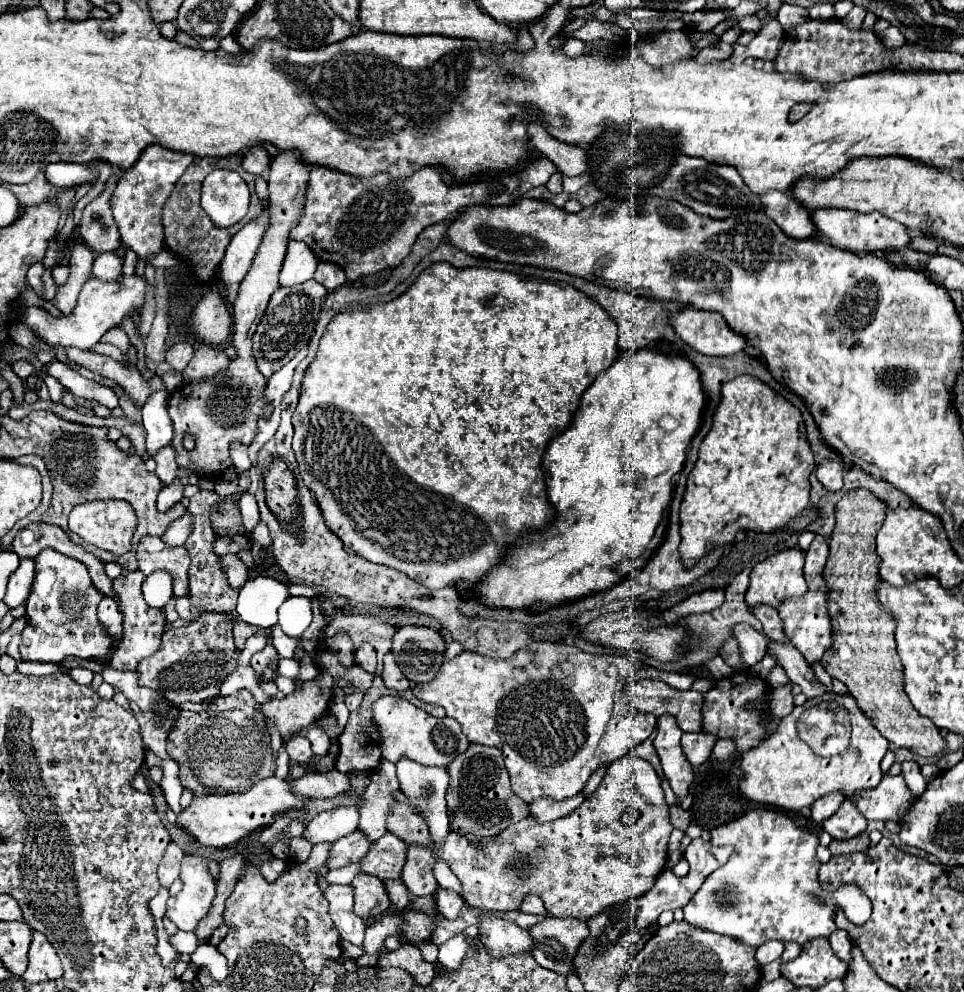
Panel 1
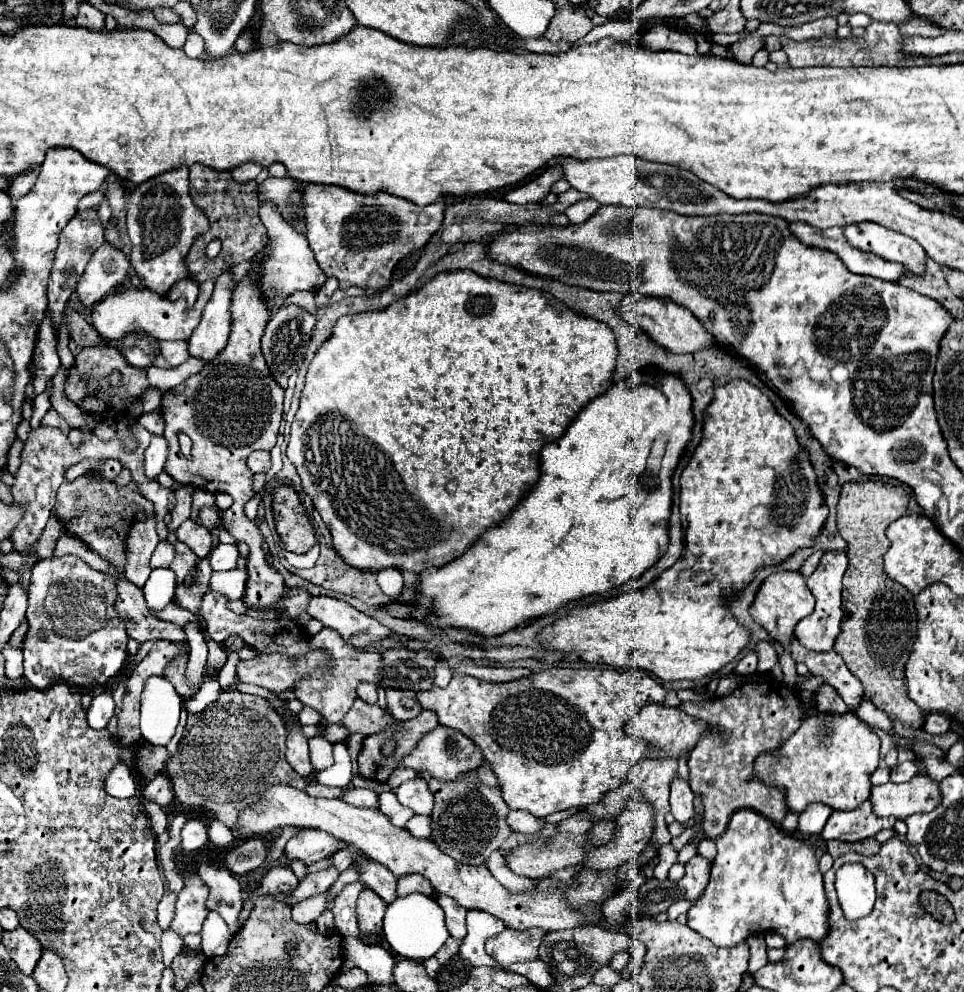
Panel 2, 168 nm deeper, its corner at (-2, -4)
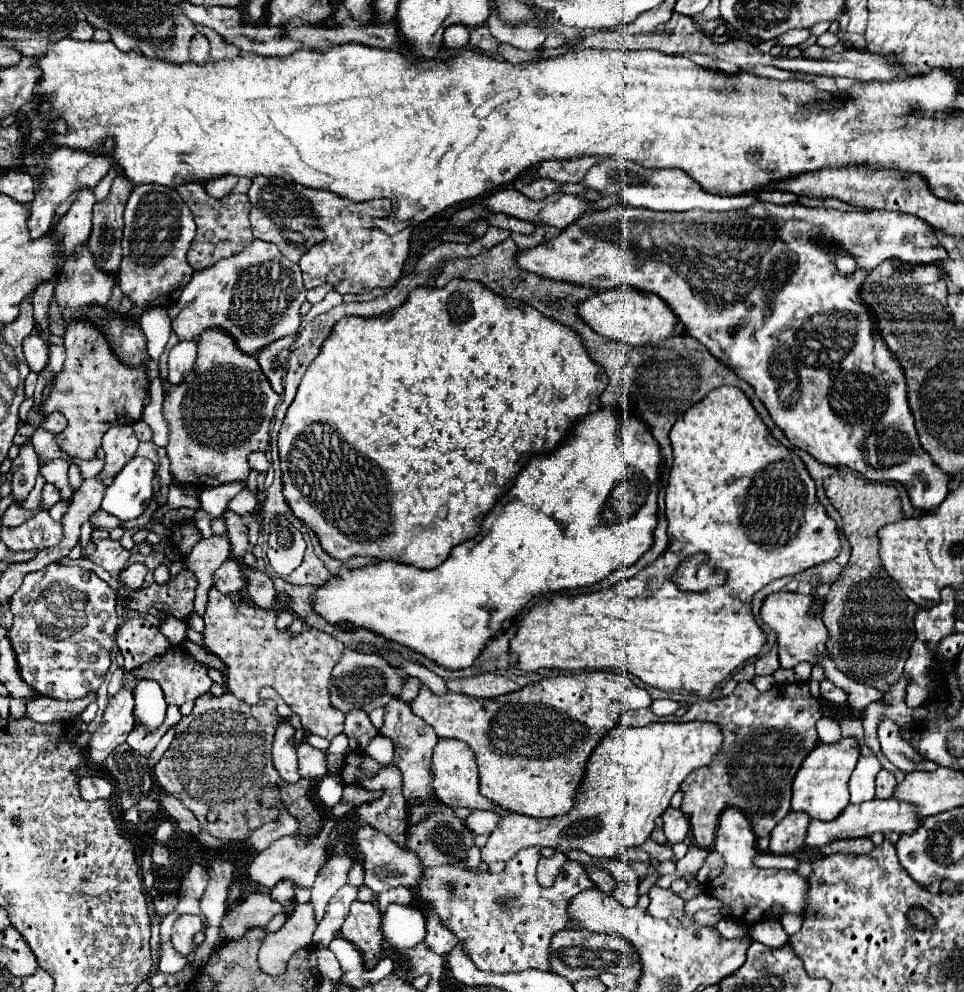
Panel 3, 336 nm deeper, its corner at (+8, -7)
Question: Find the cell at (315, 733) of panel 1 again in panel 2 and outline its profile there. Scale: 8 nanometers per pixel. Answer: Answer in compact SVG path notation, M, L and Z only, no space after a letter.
M323 736L311 738L309 750L311 750L311 764L317 772L325 770L333 764L333 744L329 740L325 740Z

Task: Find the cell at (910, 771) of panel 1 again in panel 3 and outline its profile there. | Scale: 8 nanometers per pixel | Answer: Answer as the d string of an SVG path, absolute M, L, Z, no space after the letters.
M887 769L879 771L879 775L877 775L877 791L875 791L875 797L877 797L877 799L887 799L887 797L891 797L893 791L895 791L895 785L897 785L897 781L895 781L893 773L889 773Z

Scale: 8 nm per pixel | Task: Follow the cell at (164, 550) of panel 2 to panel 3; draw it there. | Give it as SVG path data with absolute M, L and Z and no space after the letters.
M133 563L121 571L121 583L125 589L139 589L145 581L147 567L141 563Z

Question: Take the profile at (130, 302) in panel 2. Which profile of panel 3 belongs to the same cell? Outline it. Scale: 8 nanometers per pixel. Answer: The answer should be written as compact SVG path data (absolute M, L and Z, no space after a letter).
M255 239L249 247L245 247L241 253L221 259L211 267L205 267L201 271L195 271L191 281L187 283L185 291L177 299L173 307L169 307L169 317L173 323L173 331L181 341L185 339L197 339L201 331L205 329L221 329L227 335L233 337L237 343L237 349L241 349L245 355L257 355L261 347L267 347L269 343L283 339L285 335L295 335L301 323L299 307L305 301L307 289L301 281L301 269L299 265L291 263L281 255L277 245L265 243Z

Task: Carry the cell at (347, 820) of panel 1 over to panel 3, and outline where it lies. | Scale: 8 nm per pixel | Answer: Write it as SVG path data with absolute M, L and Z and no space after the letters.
M327 819L324 823L324 827L321 830L321 837L313 839L313 841L301 841L297 837L281 837L277 841L273 841L265 851L257 853L249 867L247 867L247 875L253 883L257 885L263 885L267 889L273 889L277 881L283 881L283 879L291 879L295 881L299 887L303 889L311 889L313 883L315 883L315 877L317 877L317 871L321 869L321 865L325 863L327 859L327 847L325 847L330 837L335 833L336 822L334 819Z

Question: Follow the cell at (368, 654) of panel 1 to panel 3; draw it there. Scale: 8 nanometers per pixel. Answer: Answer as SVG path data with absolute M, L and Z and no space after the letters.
M353 711L345 719L345 729L343 733L349 739L347 753L363 753L369 745L369 741L379 733L373 723L369 721L369 715L365 711Z

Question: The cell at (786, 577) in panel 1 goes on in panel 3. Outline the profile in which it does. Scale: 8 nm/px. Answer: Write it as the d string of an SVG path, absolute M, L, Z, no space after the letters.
M773 593L765 599L761 607L761 619L777 633L777 645L779 645L779 661L783 669L793 669L797 663L807 661L813 665L815 651L821 651L821 655L827 655L825 641L827 641L827 629L815 613L815 597L803 595L803 593Z

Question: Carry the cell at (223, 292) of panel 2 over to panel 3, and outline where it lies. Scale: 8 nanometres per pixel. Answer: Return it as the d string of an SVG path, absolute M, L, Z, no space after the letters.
M179 341L167 357L167 365L169 365L169 375L167 375L167 383L177 385L183 383L187 373L193 369L197 357L197 341Z

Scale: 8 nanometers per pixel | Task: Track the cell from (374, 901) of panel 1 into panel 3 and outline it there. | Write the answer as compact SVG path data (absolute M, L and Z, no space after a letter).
M353 901L351 911L341 927L341 935L361 951L367 967L375 967L381 961L381 913L373 903Z

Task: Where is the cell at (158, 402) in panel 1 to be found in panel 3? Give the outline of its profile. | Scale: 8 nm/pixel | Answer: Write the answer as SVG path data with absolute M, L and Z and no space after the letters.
M131 459L105 489L101 509L119 521L141 517L153 497L153 477L155 465L149 459Z

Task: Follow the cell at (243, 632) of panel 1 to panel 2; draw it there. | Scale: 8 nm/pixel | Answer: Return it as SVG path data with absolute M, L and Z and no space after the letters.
M231 652L225 666L219 670L217 674L217 680L221 684L221 688L227 688L231 682L233 682L233 676L235 676L235 668L237 668L237 662L239 662L239 654L237 652Z

